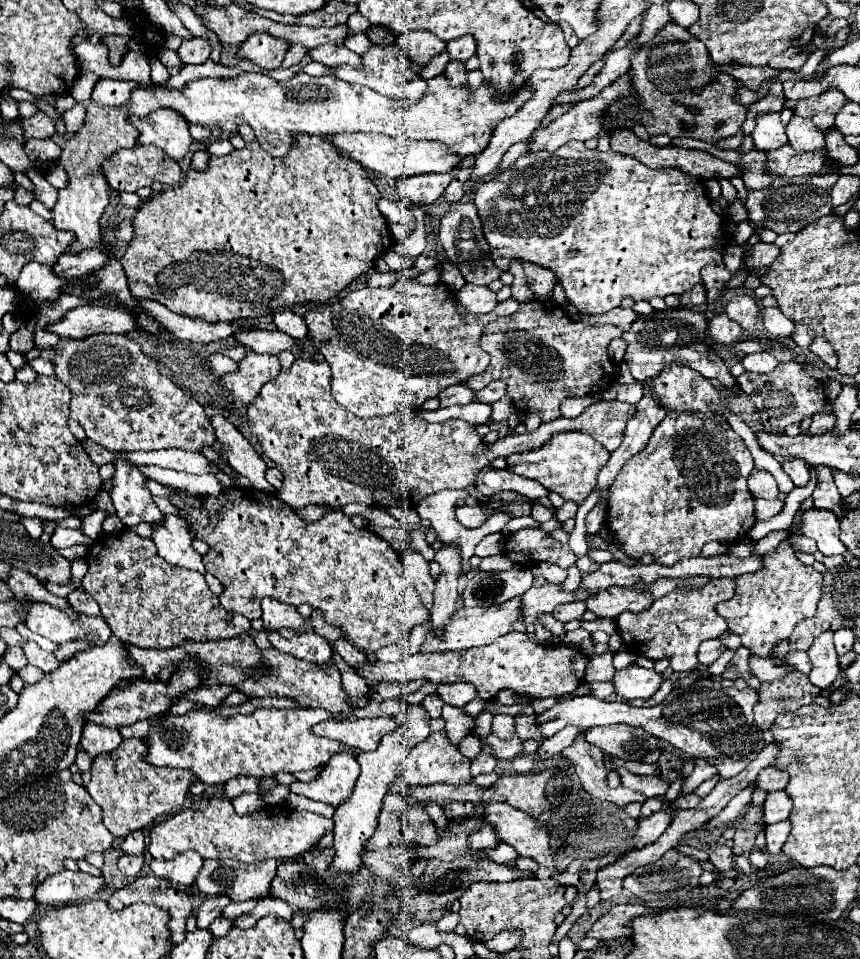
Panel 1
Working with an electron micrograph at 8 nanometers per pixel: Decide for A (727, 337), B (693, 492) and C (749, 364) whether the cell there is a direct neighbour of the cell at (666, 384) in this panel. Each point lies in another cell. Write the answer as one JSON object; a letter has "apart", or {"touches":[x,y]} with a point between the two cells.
{"A":"apart","B":{"touches":[691,412]},"C":"apart"}

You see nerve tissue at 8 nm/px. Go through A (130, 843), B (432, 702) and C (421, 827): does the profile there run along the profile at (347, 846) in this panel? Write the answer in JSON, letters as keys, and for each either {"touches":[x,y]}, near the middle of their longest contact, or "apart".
{"A":"apart","B":{"touches":[425,711]},"C":{"touches":[377,819]}}

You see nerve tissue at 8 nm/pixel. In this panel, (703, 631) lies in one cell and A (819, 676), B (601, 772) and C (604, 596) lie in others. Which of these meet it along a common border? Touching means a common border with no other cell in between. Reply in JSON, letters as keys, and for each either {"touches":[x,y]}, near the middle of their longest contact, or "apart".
{"A":"apart","B":"apart","C":{"touches":[637,612]}}

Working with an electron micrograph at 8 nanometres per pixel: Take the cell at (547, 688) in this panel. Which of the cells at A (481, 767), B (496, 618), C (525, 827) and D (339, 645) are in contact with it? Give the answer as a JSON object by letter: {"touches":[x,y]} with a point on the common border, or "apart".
{"A":"apart","B":{"touches":[468,648]},"C":"apart","D":{"touches":[360,662]}}

